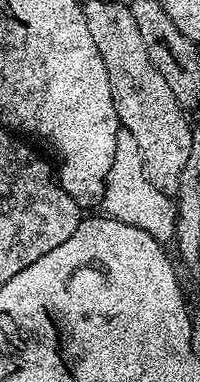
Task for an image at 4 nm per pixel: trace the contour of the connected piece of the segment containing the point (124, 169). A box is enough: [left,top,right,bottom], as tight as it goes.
[101,129,178,244]

